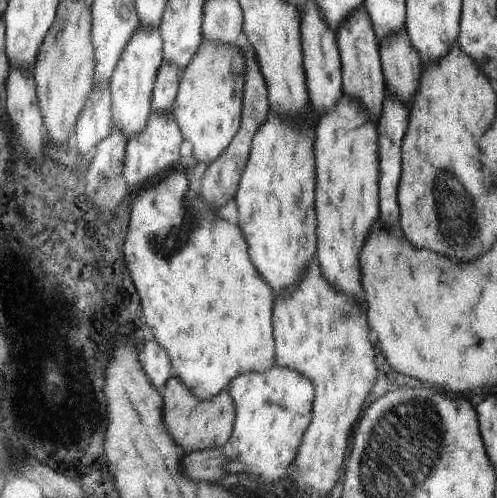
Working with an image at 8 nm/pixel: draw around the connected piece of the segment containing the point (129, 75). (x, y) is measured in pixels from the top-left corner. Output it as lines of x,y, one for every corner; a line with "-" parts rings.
142,25
134,32
132,40
126,44
120,62
118,62
109,81
112,86
112,120
114,127
118,128
127,140
136,138
142,133
144,126
150,120
154,104
155,80
159,74
159,68
164,62
163,38
158,28
142,28

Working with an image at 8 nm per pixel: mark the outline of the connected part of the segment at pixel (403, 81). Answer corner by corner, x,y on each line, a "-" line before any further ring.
406,28
380,40
379,54
387,92
396,94
400,102
408,102
410,109
420,86
423,63
414,44
410,44

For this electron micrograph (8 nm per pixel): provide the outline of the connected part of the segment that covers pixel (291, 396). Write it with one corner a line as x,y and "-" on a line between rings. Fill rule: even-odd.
274,366
264,374
242,374
228,386
228,394
236,398
236,410
240,410
240,414
236,414
236,434
232,434
232,442
236,444
228,444
222,450
228,456
228,464
240,464
244,474
264,482
282,480
310,424
314,398
310,380
292,370

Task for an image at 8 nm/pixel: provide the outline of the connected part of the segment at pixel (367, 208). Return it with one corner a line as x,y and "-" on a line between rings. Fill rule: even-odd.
340,98
334,109
317,118
314,136
316,160
316,214
318,214
318,254
316,260
324,262
324,274
332,278
332,286
340,286
344,294
358,298
362,294
360,250
368,234
378,225
380,166
378,160
377,119
372,118
356,98

